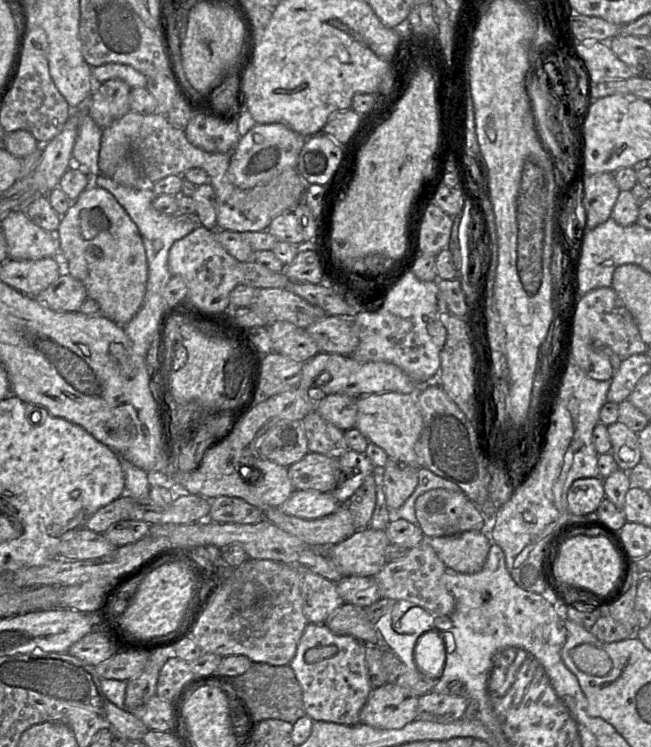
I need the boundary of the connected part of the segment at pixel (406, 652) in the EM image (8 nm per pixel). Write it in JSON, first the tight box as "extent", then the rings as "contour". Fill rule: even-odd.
{"extent":[376,611,423,668],"contour":[[[387,611],[376,623],[378,629],[389,647],[389,651],[394,652],[397,657],[408,667],[416,668],[414,662],[414,648],[417,640],[423,634],[423,628],[419,624],[415,632],[411,634],[397,633],[392,627],[393,614]]]}

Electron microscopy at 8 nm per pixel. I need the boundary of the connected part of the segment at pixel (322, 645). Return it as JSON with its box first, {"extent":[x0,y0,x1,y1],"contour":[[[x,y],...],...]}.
{"extent":[289,624,373,725],"contour":[[[307,624],[289,663],[302,687],[307,716],[314,721],[344,725],[360,722],[360,711],[373,690],[365,654],[364,642],[335,634],[326,624]]]}

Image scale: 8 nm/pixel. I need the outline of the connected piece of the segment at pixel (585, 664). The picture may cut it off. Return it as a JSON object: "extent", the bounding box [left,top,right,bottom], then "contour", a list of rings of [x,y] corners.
{"extent":[570,645,612,677],"contour":[[[577,645],[570,651],[570,656],[576,667],[588,675],[604,677],[612,670],[609,655],[594,645]]]}

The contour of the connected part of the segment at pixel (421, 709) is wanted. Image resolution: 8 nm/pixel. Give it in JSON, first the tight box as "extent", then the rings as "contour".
{"extent":[415,692,467,723],"contour":[[[428,692],[418,698],[415,720],[449,723],[463,717],[467,707],[467,698],[460,695],[448,695]]]}

